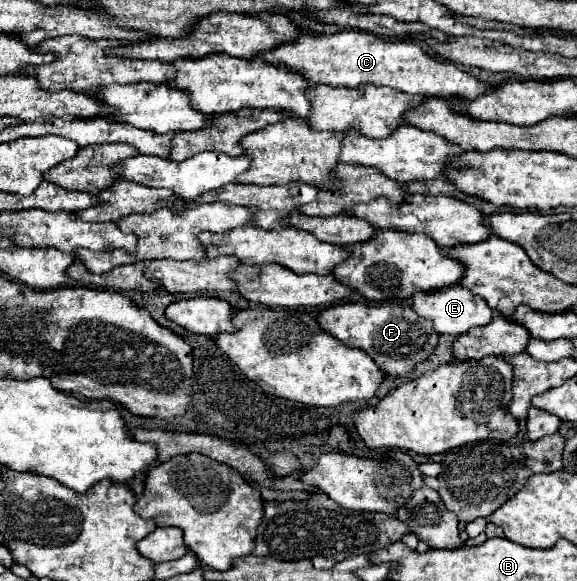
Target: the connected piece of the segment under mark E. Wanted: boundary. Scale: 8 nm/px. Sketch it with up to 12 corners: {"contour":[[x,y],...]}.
{"contour":[[458,283],[414,295],[414,311],[452,337],[492,311]]}

